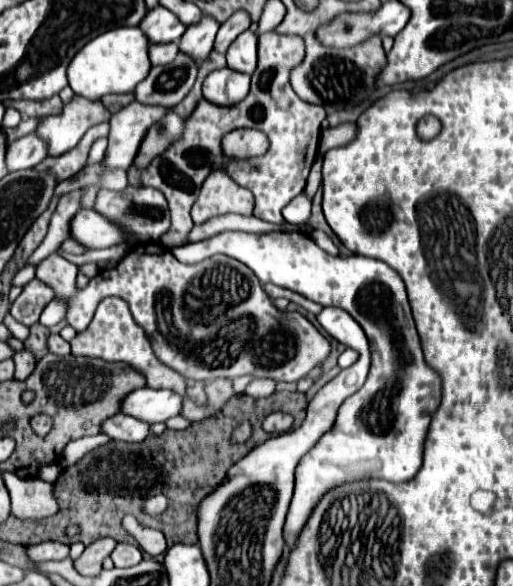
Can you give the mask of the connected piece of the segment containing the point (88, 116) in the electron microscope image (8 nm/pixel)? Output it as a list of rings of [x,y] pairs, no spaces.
[[[73,96],[61,114],[43,118],[37,134],[47,140],[51,156],[61,156],[77,146],[88,128],[108,122],[110,117],[111,114],[100,101],[91,102],[81,96]]]

